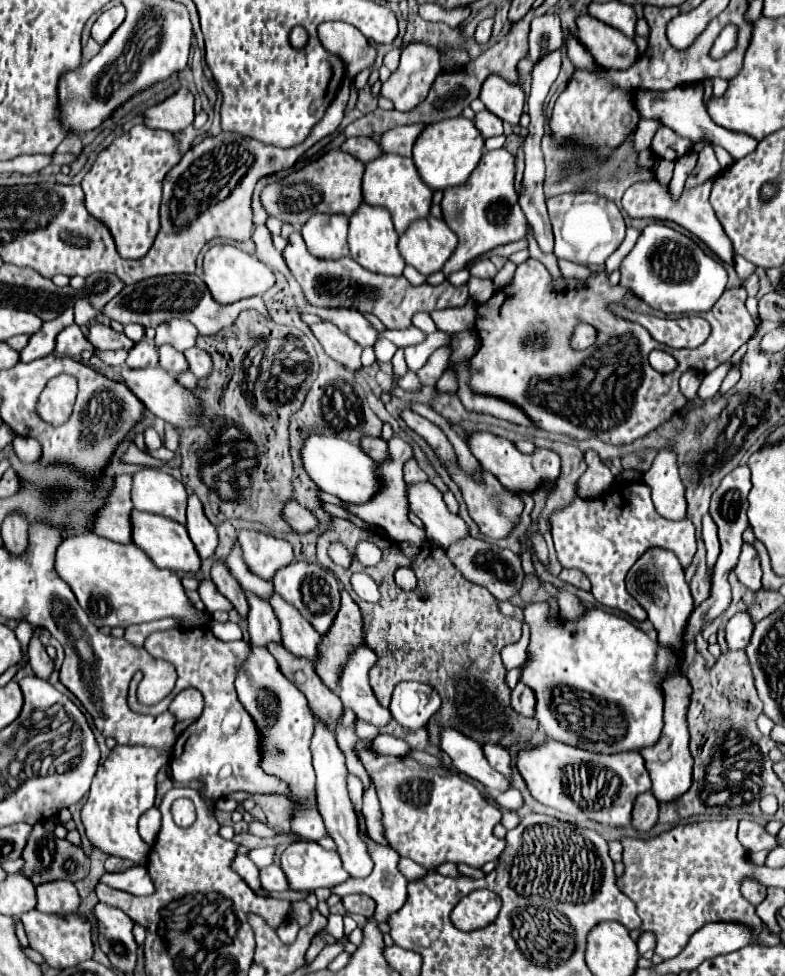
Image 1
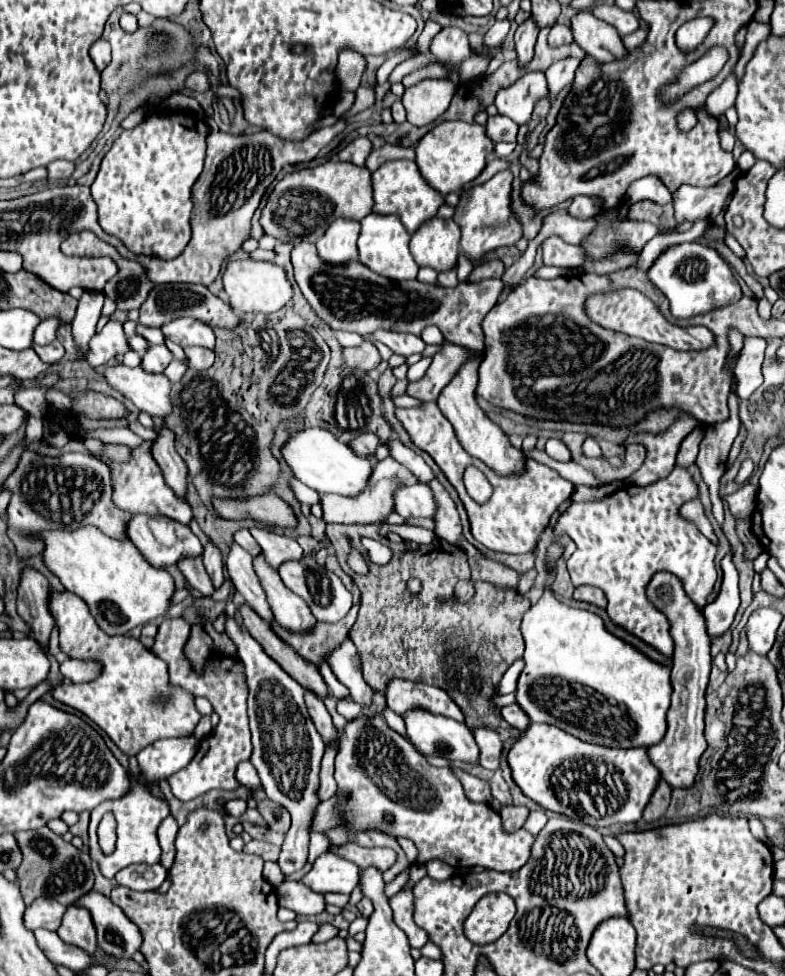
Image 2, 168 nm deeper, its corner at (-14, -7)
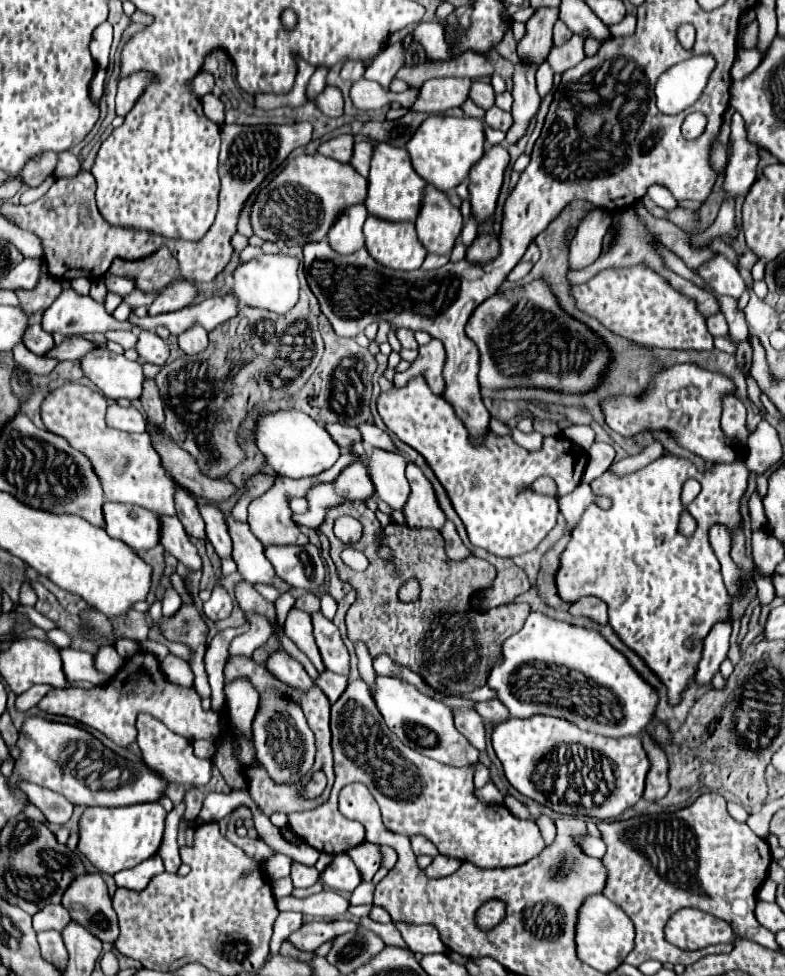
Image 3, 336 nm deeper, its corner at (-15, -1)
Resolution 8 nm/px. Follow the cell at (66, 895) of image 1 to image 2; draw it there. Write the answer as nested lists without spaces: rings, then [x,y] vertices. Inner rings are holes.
[[[68,906],[62,918],[62,924],[58,928],[58,936],[66,944],[80,946],[82,950],[94,954],[96,950],[96,928],[92,922],[92,916],[86,908],[82,906]]]

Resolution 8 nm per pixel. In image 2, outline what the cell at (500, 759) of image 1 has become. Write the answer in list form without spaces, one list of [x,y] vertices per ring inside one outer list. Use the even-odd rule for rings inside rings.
[[[488,728],[474,730],[474,738],[478,740],[480,748],[480,764],[488,770],[500,770],[500,758],[502,758],[502,740],[498,732]]]

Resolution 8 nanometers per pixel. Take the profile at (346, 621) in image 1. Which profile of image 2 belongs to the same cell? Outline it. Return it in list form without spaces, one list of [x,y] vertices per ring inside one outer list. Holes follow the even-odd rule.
[[[356,600],[344,620],[340,620],[338,624],[320,624],[318,622],[318,628],[314,628],[314,632],[310,636],[286,636],[286,632],[282,632],[282,628],[278,628],[278,622],[274,622],[272,628],[302,658],[312,660],[314,664],[322,664],[322,662],[326,662],[326,656],[332,650],[336,650],[344,640],[348,640],[350,628],[354,626],[356,616],[358,616],[358,608],[360,608],[360,602]]]

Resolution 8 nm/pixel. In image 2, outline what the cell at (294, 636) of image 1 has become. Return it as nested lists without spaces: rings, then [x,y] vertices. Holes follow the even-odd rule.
[[[262,554],[254,560],[254,570],[260,578],[260,584],[266,590],[268,604],[270,604],[278,624],[284,630],[294,632],[294,634],[298,634],[298,632],[300,634],[310,634],[312,628],[316,626],[316,618],[310,612],[308,604],[284,586],[280,574],[264,562]]]

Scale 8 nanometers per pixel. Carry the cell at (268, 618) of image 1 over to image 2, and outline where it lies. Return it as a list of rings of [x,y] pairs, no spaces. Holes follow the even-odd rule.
[[[232,544],[232,550],[226,558],[228,576],[232,576],[236,590],[246,598],[246,602],[268,622],[274,622],[274,614],[270,612],[270,604],[266,600],[266,592],[252,568],[252,556],[242,550],[238,544]]]

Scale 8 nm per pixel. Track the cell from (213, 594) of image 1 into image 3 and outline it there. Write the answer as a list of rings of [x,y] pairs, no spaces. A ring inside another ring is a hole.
[[[159,516],[159,544],[189,570],[201,570],[201,558],[177,516]]]

